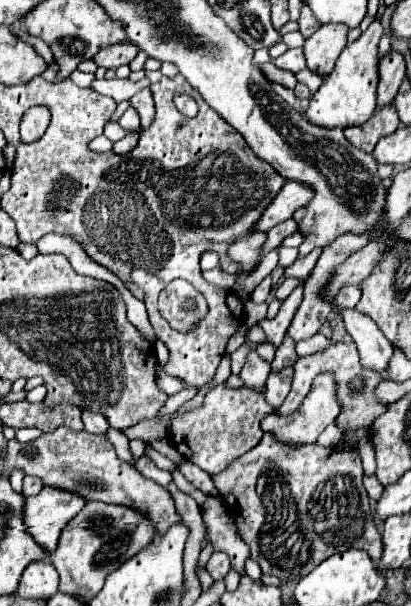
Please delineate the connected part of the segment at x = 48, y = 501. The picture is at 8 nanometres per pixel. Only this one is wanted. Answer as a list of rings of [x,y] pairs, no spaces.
[[[43,487],[39,495],[25,497],[25,525],[27,525],[27,531],[35,537],[35,541],[39,545],[43,545],[49,553],[53,553],[63,527],[69,523],[69,519],[73,519],[77,515],[77,511],[81,511],[85,507],[85,503],[87,501],[81,499],[81,495],[73,495],[71,491],[57,491],[57,487]]]

